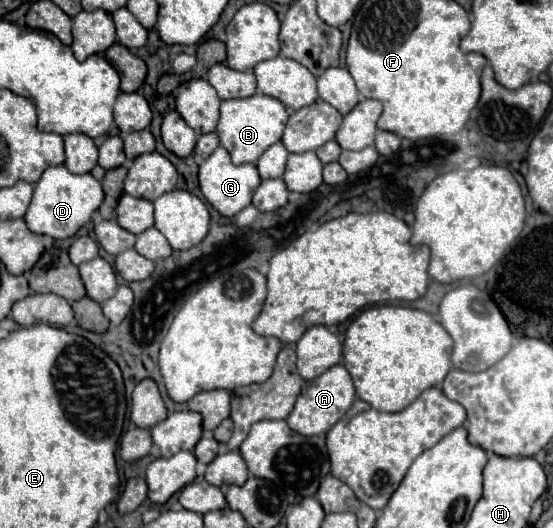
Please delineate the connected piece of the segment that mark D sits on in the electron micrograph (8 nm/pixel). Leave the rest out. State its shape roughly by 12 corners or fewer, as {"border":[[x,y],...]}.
{"border":[[48,166],[24,214],[28,230],[70,238],[102,200],[92,174]]}

